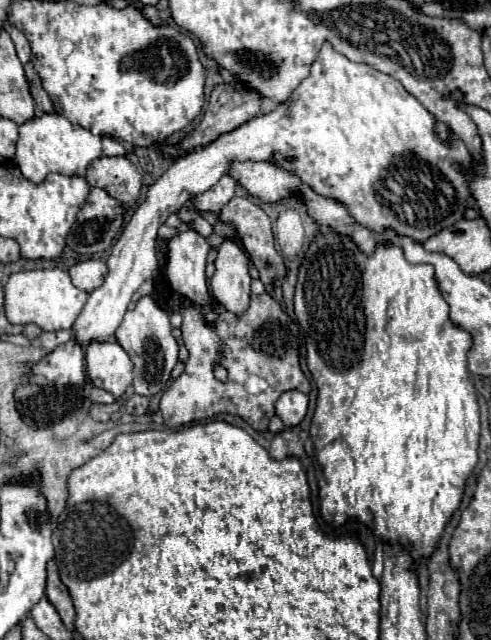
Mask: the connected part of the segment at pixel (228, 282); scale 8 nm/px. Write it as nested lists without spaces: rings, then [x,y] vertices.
[[[229,237],[219,245],[219,253],[215,259],[215,275],[211,277],[211,293],[213,297],[229,311],[243,313],[249,307],[249,259],[241,245]]]

